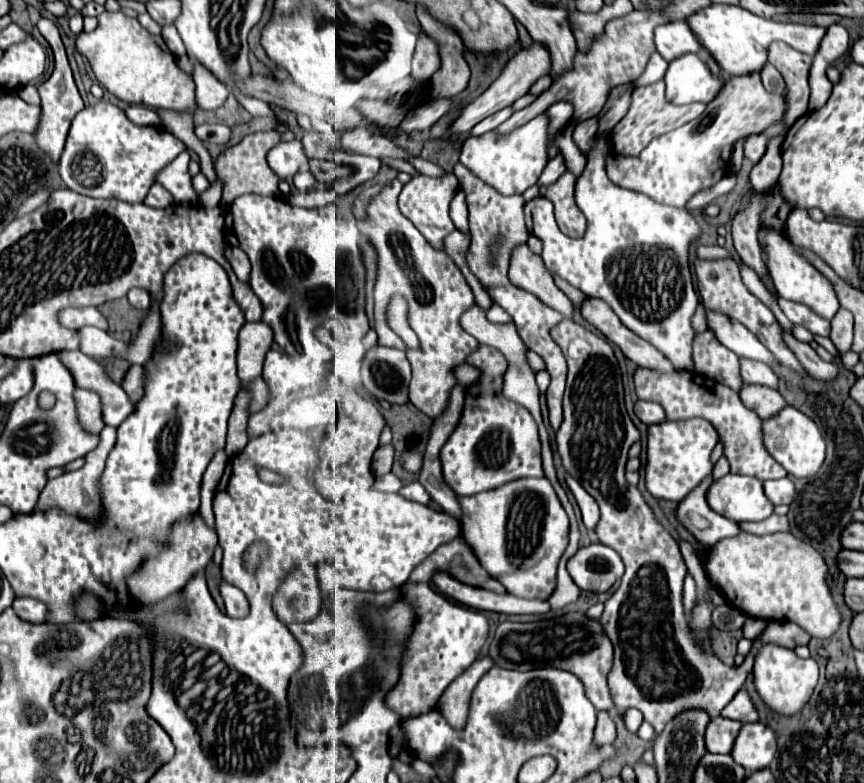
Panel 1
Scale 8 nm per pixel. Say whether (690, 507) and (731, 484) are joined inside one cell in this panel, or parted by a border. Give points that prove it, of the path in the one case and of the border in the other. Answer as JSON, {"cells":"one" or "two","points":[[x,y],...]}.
{"cells":"two","points":[[714,480],[706,493],[708,505],[716,513],[720,513],[720,515],[740,524]]}

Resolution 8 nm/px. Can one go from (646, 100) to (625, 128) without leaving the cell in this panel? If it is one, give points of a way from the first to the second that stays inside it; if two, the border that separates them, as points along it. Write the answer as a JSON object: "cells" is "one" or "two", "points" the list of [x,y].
{"cells":"one","points":[[627,124]]}

